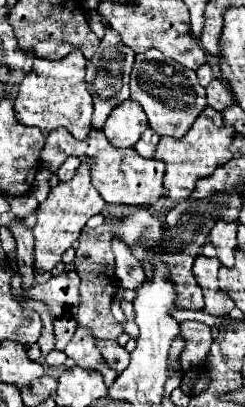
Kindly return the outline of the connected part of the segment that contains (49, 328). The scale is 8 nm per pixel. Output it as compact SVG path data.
M18 299L19 303L23 307L33 307L40 314L42 321L41 337L39 337L39 345L41 345L41 353L47 355L51 349L55 348L55 337L53 329L53 320L49 313L48 307L41 301L35 300L21 300Z

